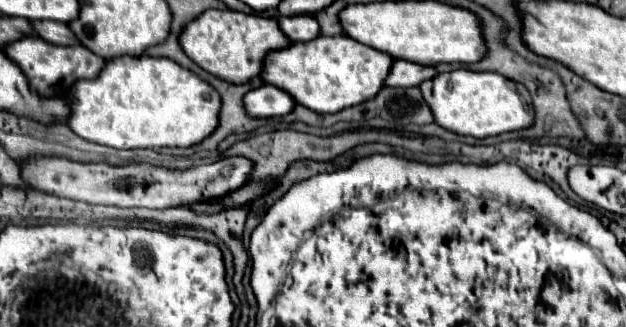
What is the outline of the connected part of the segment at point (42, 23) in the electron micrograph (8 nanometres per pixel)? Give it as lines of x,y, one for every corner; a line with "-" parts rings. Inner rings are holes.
33,20
35,24
35,34
51,44
61,44
61,46
71,46
77,42
73,36
71,28
63,22
53,22
53,20

